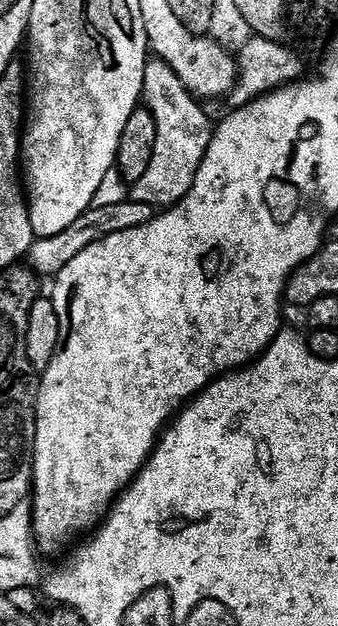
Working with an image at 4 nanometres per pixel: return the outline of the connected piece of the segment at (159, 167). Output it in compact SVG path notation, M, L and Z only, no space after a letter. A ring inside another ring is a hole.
M158 60L147 63L141 102L157 124L157 142L153 144L153 160L149 160L145 176L130 187L129 198L132 202L156 208L170 208L187 195L189 188L193 188L197 168L201 168L201 160L205 160L205 152L211 143L213 121L199 107L202 106L200 99L181 84L177 72Z

